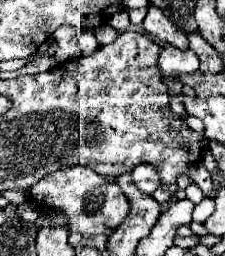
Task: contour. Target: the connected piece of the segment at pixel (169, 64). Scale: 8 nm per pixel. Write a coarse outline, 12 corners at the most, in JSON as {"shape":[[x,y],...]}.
{"shape":[[165,45],[159,53],[159,73],[169,95],[181,94],[179,77],[199,69],[191,49]]}

